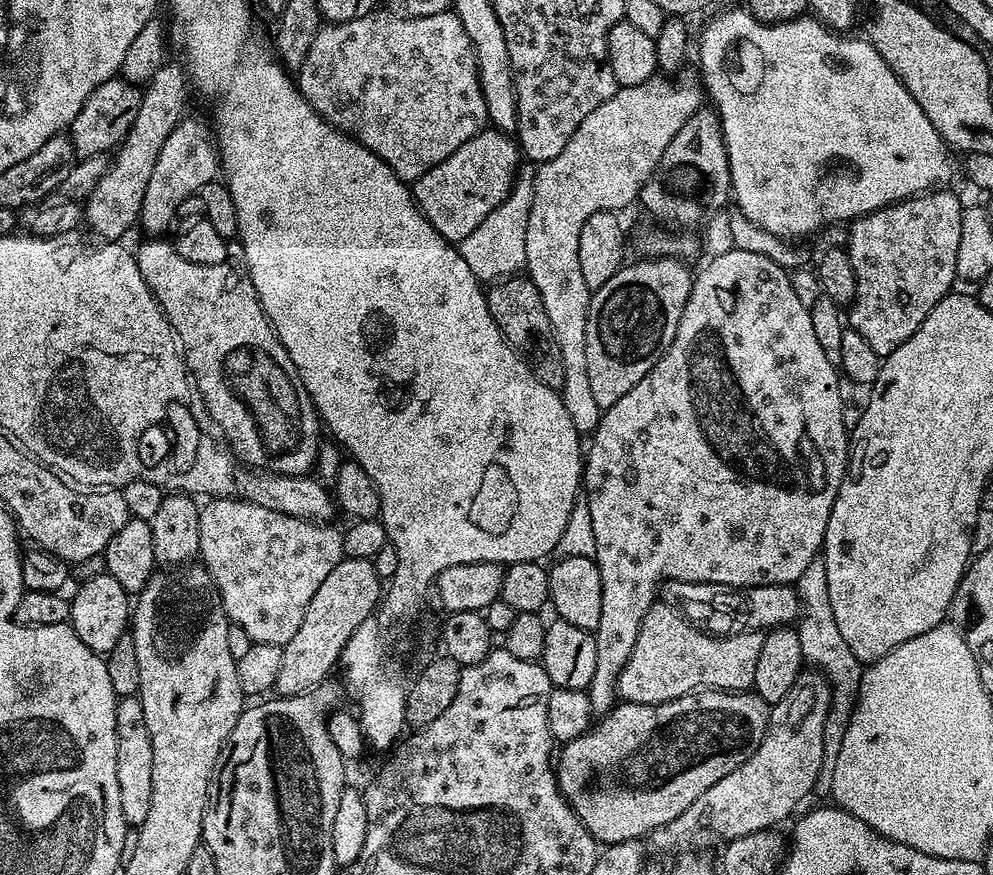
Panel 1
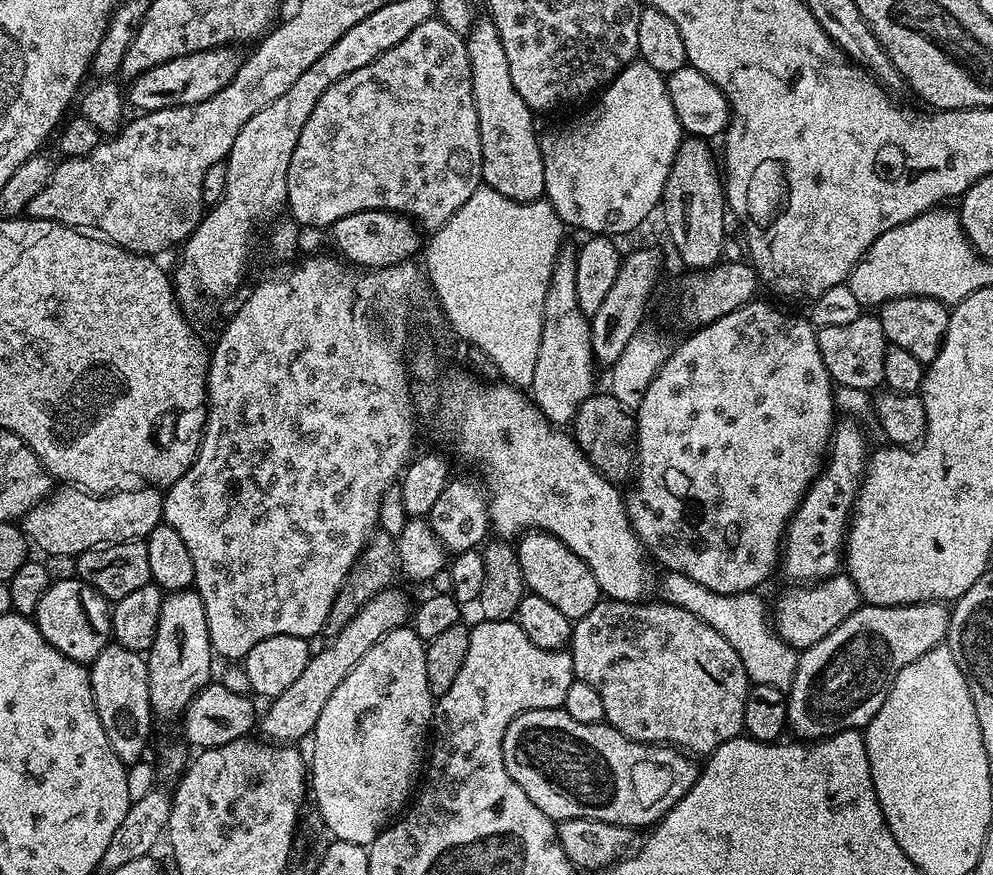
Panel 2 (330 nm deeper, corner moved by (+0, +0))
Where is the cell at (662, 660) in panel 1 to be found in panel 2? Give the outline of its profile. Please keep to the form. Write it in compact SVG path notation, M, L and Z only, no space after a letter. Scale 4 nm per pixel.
M604 598L594 606L594 610L590 610L590 614L586 614L581 620L573 623L570 651L572 653L572 671L575 679L586 682L590 686L594 686L594 690L598 690L598 694L602 698L604 720L621 732L622 735L628 736L632 740L641 740L643 744L675 746L688 754L696 754L692 752L711 754L722 742L741 735L744 727L744 703L748 697L750 687L747 670L743 668L739 655L735 652L733 646L730 646L716 630L711 629L702 619L690 614L688 610L680 609L676 605L663 602L648 603L637 602L631 604L630 602Z

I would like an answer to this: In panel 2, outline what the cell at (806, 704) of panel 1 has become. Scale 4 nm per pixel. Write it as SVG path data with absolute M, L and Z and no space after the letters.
M943 603L903 604L902 606L874 606L864 604L842 626L830 630L822 642L803 649L792 685L787 689L788 728L796 731L801 741L815 742L825 740L839 732L864 730L876 717L882 702L886 702L888 691L892 688L896 675L910 662L922 658L931 648L941 647L948 638L948 619L950 612Z

